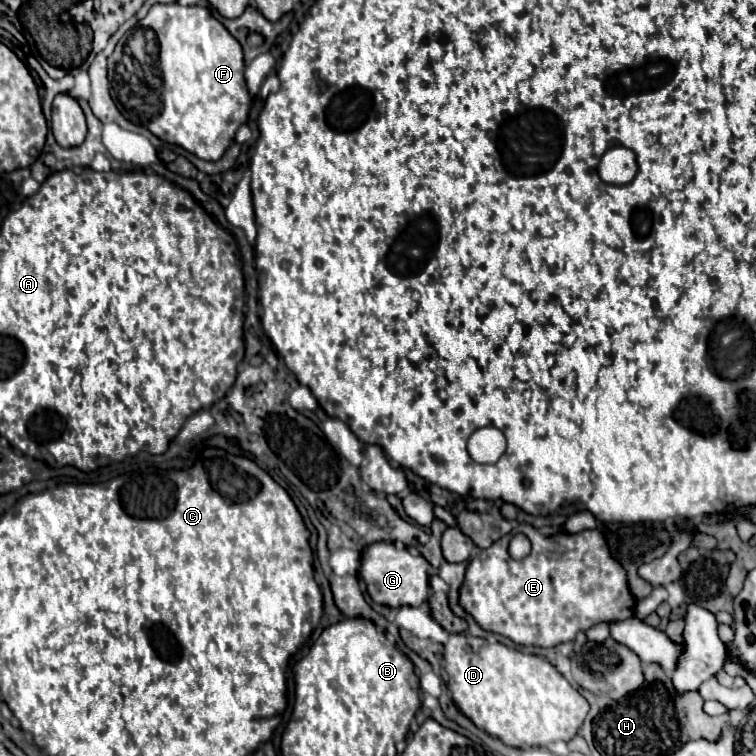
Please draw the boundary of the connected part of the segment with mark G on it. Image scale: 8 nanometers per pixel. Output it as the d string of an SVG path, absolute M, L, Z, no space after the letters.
M374 542L360 554L358 576L366 584L370 598L386 606L420 606L428 600L428 576L432 568L422 556L410 554L392 542Z

